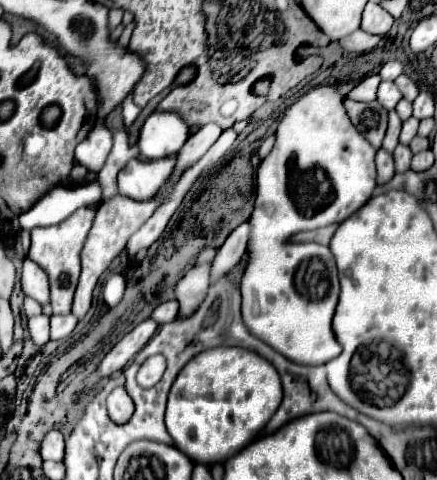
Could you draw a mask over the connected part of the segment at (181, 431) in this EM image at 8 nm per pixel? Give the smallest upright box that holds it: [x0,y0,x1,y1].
[166,347,282,463]

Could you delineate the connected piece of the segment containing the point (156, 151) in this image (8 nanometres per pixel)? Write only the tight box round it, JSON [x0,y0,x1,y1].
[138,113,188,159]

